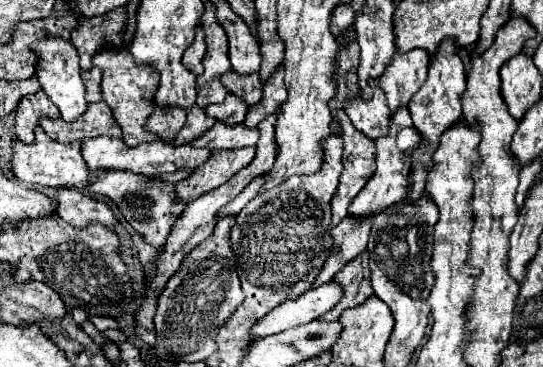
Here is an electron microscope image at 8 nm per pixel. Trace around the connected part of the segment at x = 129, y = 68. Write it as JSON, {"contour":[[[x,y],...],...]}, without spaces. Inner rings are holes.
{"contour":[[[102,52],[94,56],[94,66],[102,68],[102,100],[110,106],[114,120],[120,124],[122,134],[124,134],[124,144],[126,146],[138,146],[142,142],[154,142],[158,136],[146,128],[146,122],[150,118],[150,92],[144,92],[146,86],[156,86],[158,84],[158,74],[154,68],[146,64],[134,64],[132,56],[126,52]]]}

